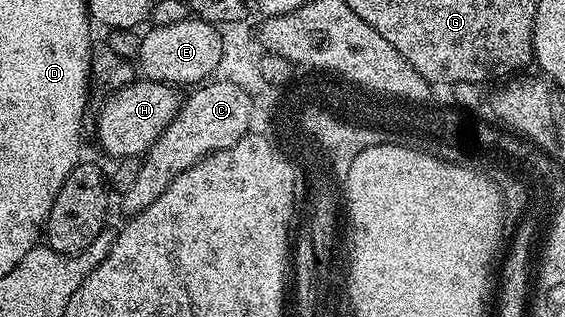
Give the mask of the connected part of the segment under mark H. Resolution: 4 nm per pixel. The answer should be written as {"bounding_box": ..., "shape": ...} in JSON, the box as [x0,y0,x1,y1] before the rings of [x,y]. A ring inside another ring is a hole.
{"bounding_box":[97,79,182,159],"shape":[[[135,79],[130,85],[115,90],[104,98],[105,106],[97,117],[97,141],[105,153],[110,153],[113,159],[122,157],[140,158],[159,139],[159,135],[169,126],[171,119],[181,109],[182,98],[177,97],[178,90],[172,85],[164,85],[158,81]]]}

